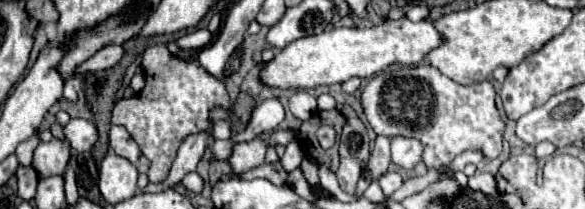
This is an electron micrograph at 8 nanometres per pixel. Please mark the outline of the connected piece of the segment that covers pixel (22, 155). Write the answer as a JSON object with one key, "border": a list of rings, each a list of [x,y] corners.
{"border":[[[37,130],[29,140],[25,140],[25,142],[21,142],[19,146],[17,146],[17,158],[19,158],[19,164],[21,166],[31,166],[31,160],[33,160],[33,150],[37,148],[37,144],[41,142],[39,140],[39,132],[41,130]]]}

